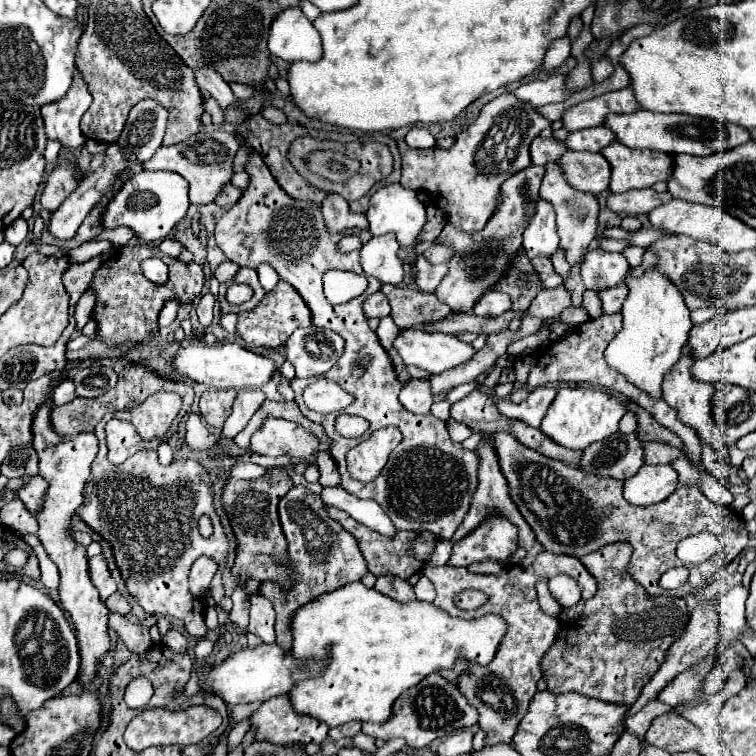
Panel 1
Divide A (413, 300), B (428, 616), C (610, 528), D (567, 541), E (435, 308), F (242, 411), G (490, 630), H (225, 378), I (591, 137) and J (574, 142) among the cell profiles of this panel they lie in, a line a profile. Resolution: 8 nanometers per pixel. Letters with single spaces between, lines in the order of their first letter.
A E
B G
C D
F
H
I J

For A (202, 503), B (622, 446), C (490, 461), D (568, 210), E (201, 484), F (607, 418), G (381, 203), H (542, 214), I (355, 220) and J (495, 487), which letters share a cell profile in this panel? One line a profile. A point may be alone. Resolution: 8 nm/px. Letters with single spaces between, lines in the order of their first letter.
A E
B
C J
D
F
G
H
I

